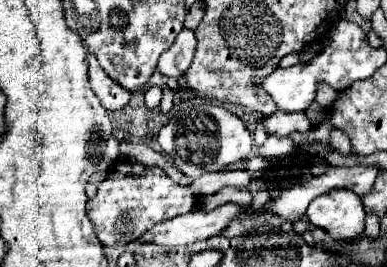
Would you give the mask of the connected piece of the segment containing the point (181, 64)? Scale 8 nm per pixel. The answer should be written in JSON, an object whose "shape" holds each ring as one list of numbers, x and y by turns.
{"shape":[[183,27,181,33,177,35,175,43,159,57,157,71,167,75,167,77,173,77,173,79,183,77,187,67,193,63,195,45,197,45,195,33,191,29,187,29,187,27]]}

